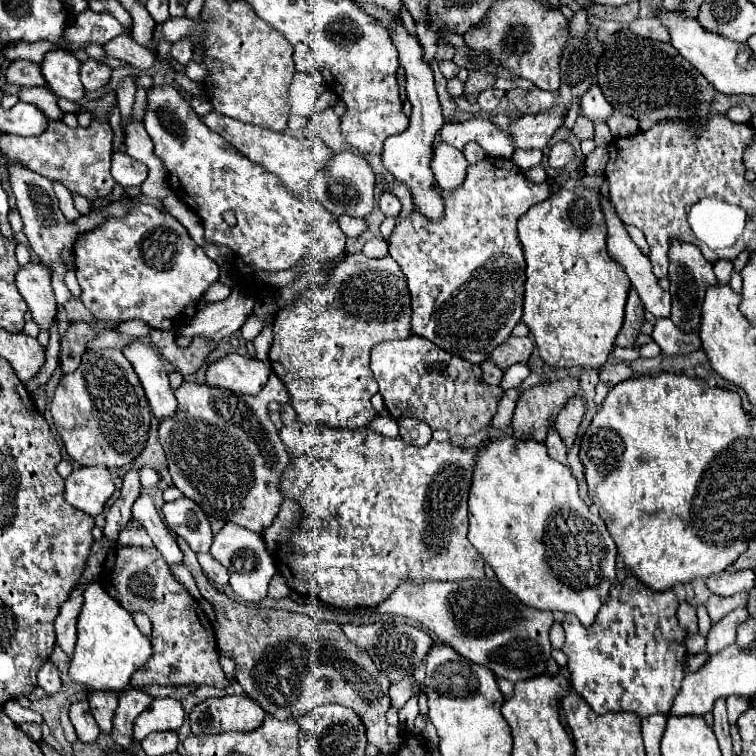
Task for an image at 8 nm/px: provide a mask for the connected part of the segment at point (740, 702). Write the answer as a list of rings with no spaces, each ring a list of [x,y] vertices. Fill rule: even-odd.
[[[730,696],[730,698],[726,698],[726,706],[728,706],[728,722],[730,724],[736,724],[736,720],[738,720],[738,716],[744,712],[744,708],[748,708],[748,704],[750,704],[750,700],[748,698],[744,698],[744,696]]]

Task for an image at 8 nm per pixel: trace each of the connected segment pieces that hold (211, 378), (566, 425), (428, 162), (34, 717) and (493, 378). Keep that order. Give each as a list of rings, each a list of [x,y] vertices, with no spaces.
[[[236,352],[212,362],[206,370],[206,384],[238,394],[258,394],[272,374],[268,360],[240,356]]]
[[[574,396],[572,400],[568,400],[568,404],[564,406],[564,410],[558,414],[554,428],[560,434],[560,438],[564,440],[564,444],[568,448],[572,448],[574,438],[576,438],[576,430],[580,426],[580,420],[586,412],[586,402],[582,396]]]
[[[396,20],[396,26],[390,30],[390,36],[398,48],[400,64],[406,70],[406,92],[408,92],[408,100],[412,104],[412,114],[410,114],[408,130],[404,130],[402,134],[390,136],[384,142],[382,162],[384,162],[384,168],[394,176],[394,180],[402,182],[410,190],[414,208],[420,210],[422,216],[428,216],[428,220],[442,220],[444,218],[444,200],[438,192],[436,178],[432,176],[432,152],[434,152],[434,138],[440,132],[440,128],[444,126],[444,116],[442,116],[442,108],[440,108],[440,102],[438,102],[438,96],[434,90],[432,68],[422,60],[422,48],[418,44],[418,38],[408,34],[400,20]]]
[[[12,700],[6,708],[4,708],[4,714],[14,722],[14,724],[22,724],[22,722],[36,722],[36,724],[42,724],[42,716],[38,712],[32,712],[30,708],[22,708],[18,704],[18,700]]]
[[[490,360],[484,362],[484,364],[482,364],[482,372],[484,372],[482,378],[484,378],[486,384],[490,384],[490,386],[500,386],[504,372],[502,372],[500,368],[496,368],[496,364],[492,364]]]

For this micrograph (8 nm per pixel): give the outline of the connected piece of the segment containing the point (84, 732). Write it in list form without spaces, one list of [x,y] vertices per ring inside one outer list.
[[[74,702],[70,706],[70,720],[76,728],[76,734],[82,742],[94,742],[96,736],[100,734],[100,728],[96,724],[96,720],[92,718],[90,710],[88,710],[88,702]]]

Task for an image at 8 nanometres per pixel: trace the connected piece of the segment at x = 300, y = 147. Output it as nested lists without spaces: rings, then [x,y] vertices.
[[[218,112],[208,114],[206,118],[202,118],[202,122],[210,130],[218,132],[220,136],[224,136],[230,144],[234,144],[254,164],[260,164],[266,172],[278,176],[296,194],[306,194],[306,186],[312,180],[312,176],[318,170],[324,170],[330,164],[330,158],[334,156],[334,152],[320,138],[298,140],[298,138],[292,138],[292,136],[288,136],[284,132],[266,130],[266,128],[256,126],[256,124],[244,124],[240,120],[228,118],[228,116],[218,114]]]

